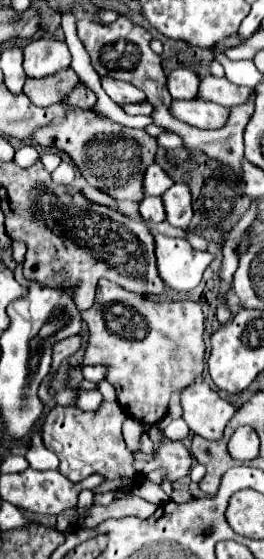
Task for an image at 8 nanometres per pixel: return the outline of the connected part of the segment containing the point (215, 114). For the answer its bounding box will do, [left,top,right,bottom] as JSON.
[170,99,230,129]

